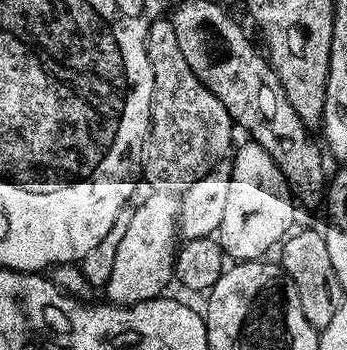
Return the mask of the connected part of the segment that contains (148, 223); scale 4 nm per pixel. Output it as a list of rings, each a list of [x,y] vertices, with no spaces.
[[[150,192],[142,203],[137,203],[128,223],[128,232],[120,240],[116,260],[112,263],[112,276],[106,281],[104,293],[116,306],[135,306],[163,293],[162,282],[174,278],[174,256],[179,245],[178,205],[180,198],[166,192]]]

